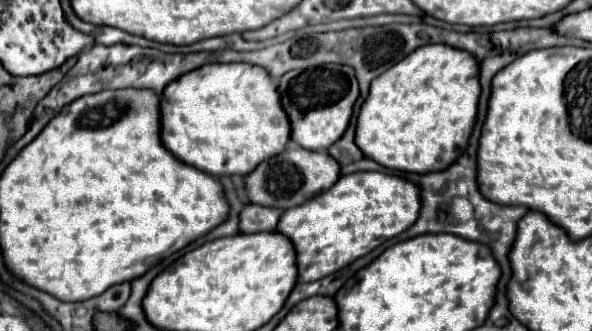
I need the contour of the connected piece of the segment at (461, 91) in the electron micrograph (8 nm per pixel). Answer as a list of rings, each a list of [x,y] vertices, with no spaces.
[[[428,44],[414,50],[408,58],[372,80],[370,96],[358,116],[358,148],[390,170],[426,174],[448,168],[468,148],[476,124],[480,98],[478,72],[476,58],[466,50],[444,44]]]

